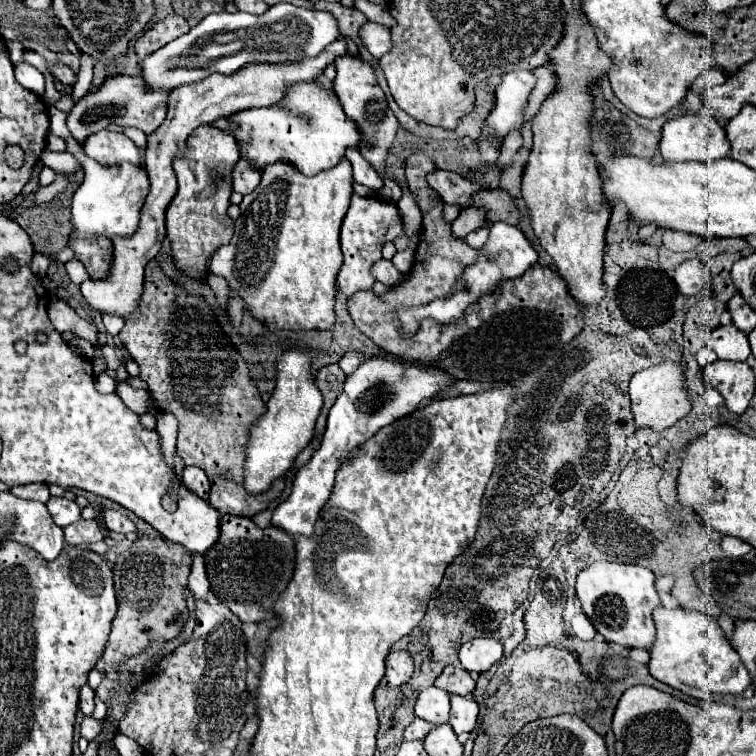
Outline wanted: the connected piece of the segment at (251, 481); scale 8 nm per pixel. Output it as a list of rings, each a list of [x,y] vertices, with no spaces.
[[[301,350],[283,352],[277,362],[277,388],[267,402],[267,412],[253,424],[245,458],[245,488],[249,494],[265,492],[271,482],[287,472],[295,456],[313,438],[315,420],[321,412],[323,398],[311,376],[311,356]]]

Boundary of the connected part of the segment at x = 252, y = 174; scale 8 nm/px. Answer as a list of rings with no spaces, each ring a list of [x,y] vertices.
[[[239,160],[233,168],[233,190],[239,194],[249,194],[259,186],[261,174],[247,162],[247,160]]]

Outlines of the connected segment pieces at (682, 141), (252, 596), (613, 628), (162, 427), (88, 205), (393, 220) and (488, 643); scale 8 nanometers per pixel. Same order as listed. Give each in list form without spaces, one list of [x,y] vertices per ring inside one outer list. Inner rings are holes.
[[[701,114],[677,116],[675,120],[669,120],[663,126],[659,152],[665,162],[689,162],[689,160],[711,162],[717,158],[725,158],[729,154],[729,140],[725,136],[723,126],[719,126],[719,122],[715,122],[711,116]]]
[[[223,516],[221,536],[205,554],[211,592],[233,610],[241,622],[261,622],[273,618],[273,606],[293,576],[295,540],[281,528],[259,528],[249,518]]]
[[[593,562],[577,576],[577,598],[581,600],[581,606],[595,630],[607,642],[645,650],[653,646],[655,624],[651,612],[659,606],[659,594],[655,590],[655,574],[649,568],[639,564]]]
[[[157,414],[157,432],[161,436],[161,450],[169,466],[173,466],[173,454],[175,454],[175,440],[177,440],[177,418],[173,414]]]
[[[71,140],[67,150],[75,154],[85,170],[85,180],[73,196],[71,204],[71,224],[73,224],[73,238],[91,240],[93,236],[101,238],[115,238],[115,236],[131,236],[139,224],[139,212],[149,192],[149,176],[143,166],[135,164],[117,164],[113,168],[103,168],[95,160],[87,158],[81,152],[81,146]]]
[[[353,192],[349,212],[341,226],[341,252],[345,256],[345,262],[337,276],[337,286],[345,296],[351,296],[359,290],[369,290],[375,284],[375,278],[371,276],[371,268],[375,262],[381,260],[381,248],[387,240],[395,240],[403,234],[401,218],[397,212],[397,206],[379,198],[371,196],[359,196]]]
[[[475,638],[461,646],[459,662],[467,672],[487,672],[503,656],[503,644],[493,638]]]

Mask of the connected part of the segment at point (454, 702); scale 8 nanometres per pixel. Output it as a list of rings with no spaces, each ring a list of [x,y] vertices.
[[[451,696],[451,728],[455,730],[455,734],[463,734],[463,732],[471,732],[477,724],[477,716],[479,716],[479,706],[473,700],[473,696]]]

